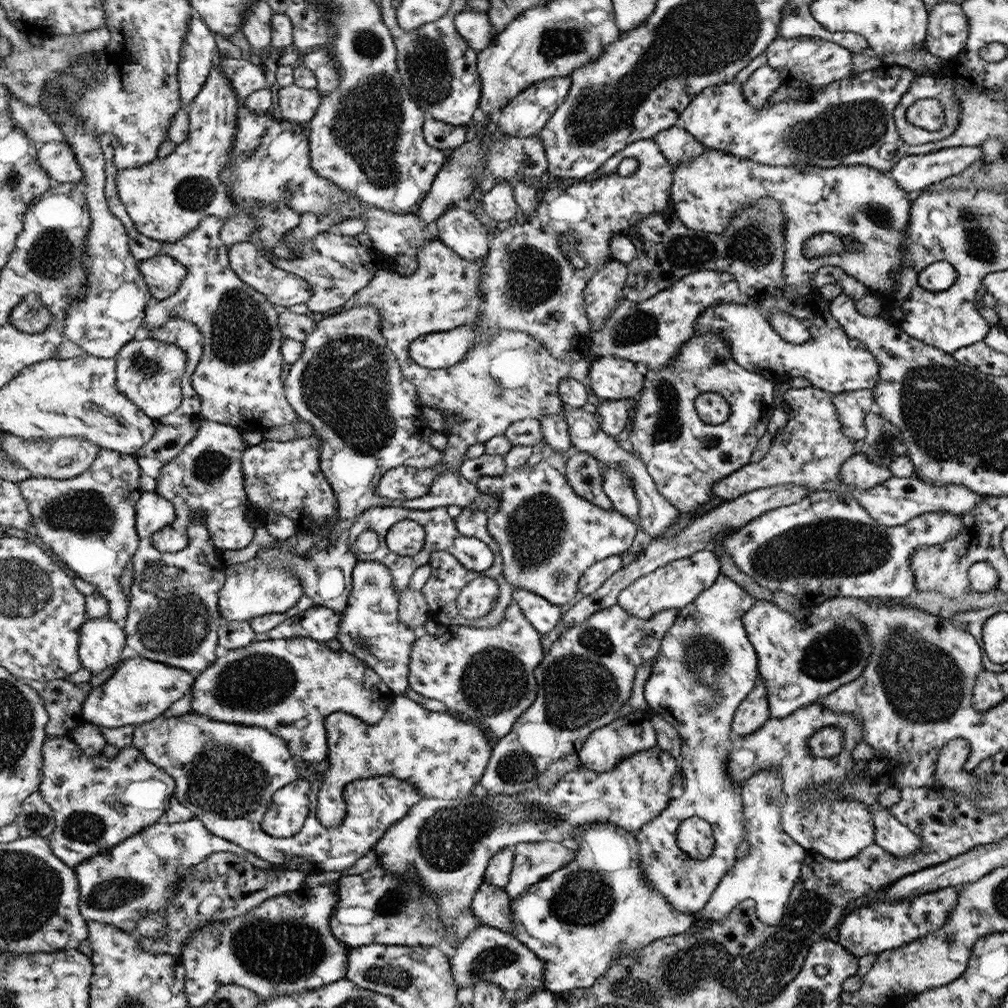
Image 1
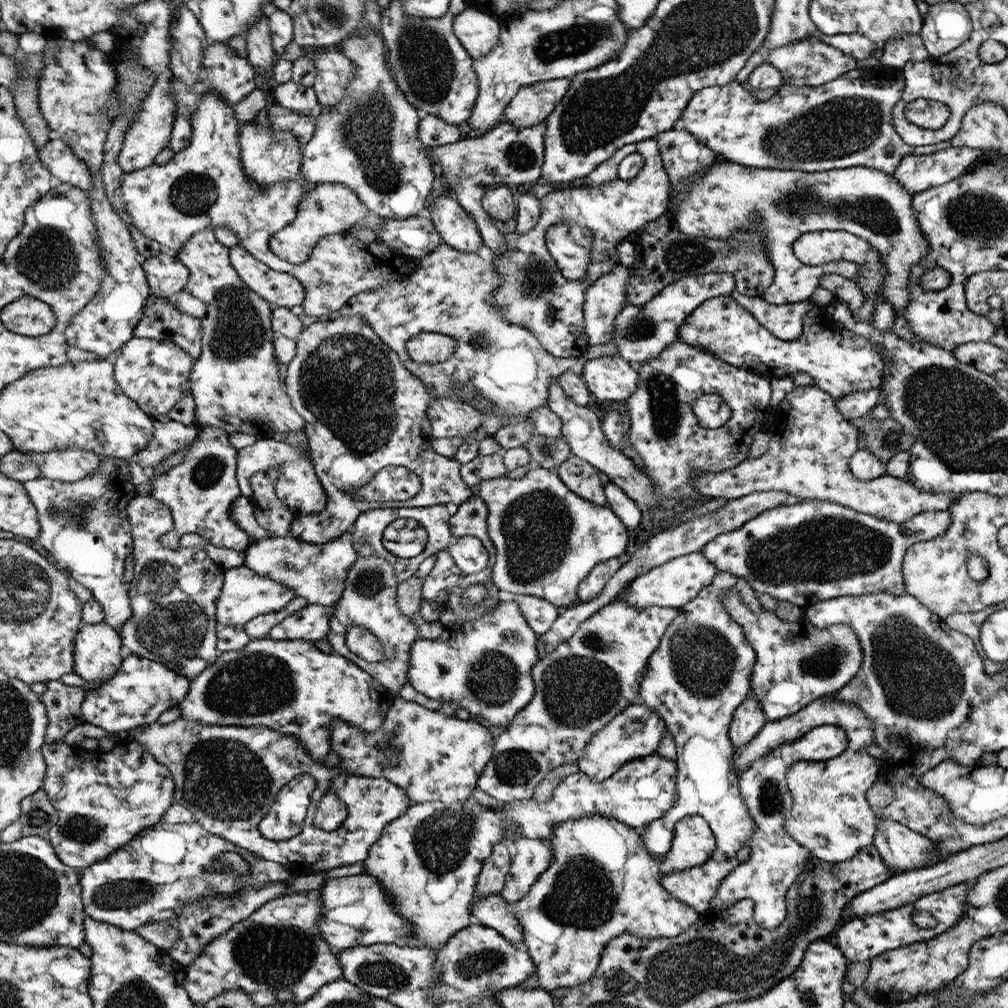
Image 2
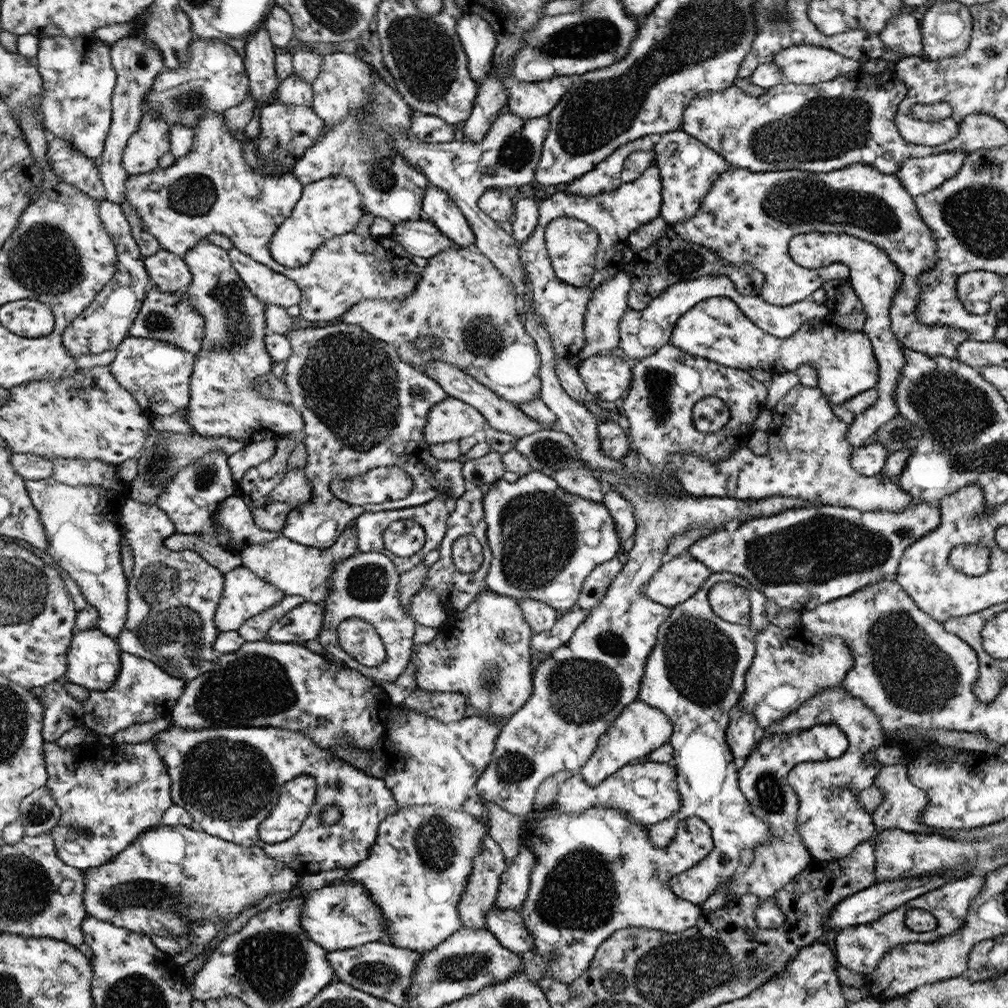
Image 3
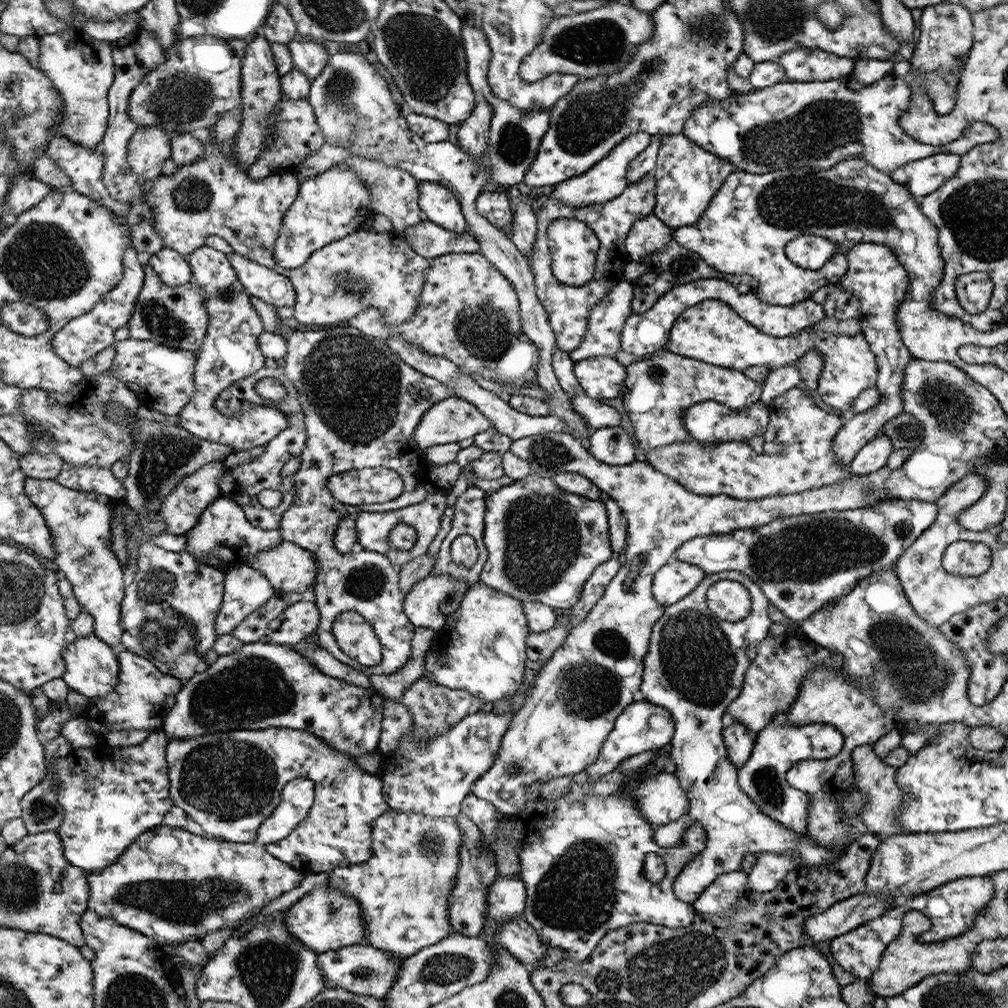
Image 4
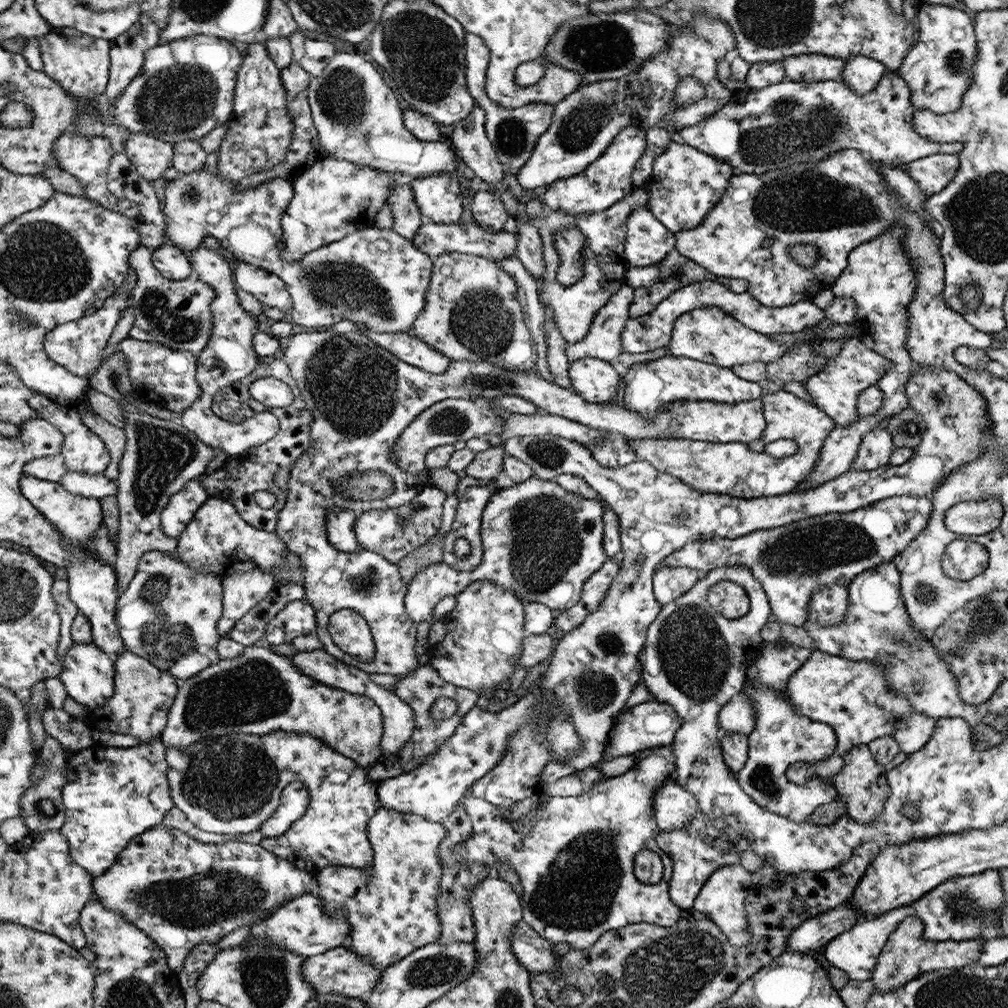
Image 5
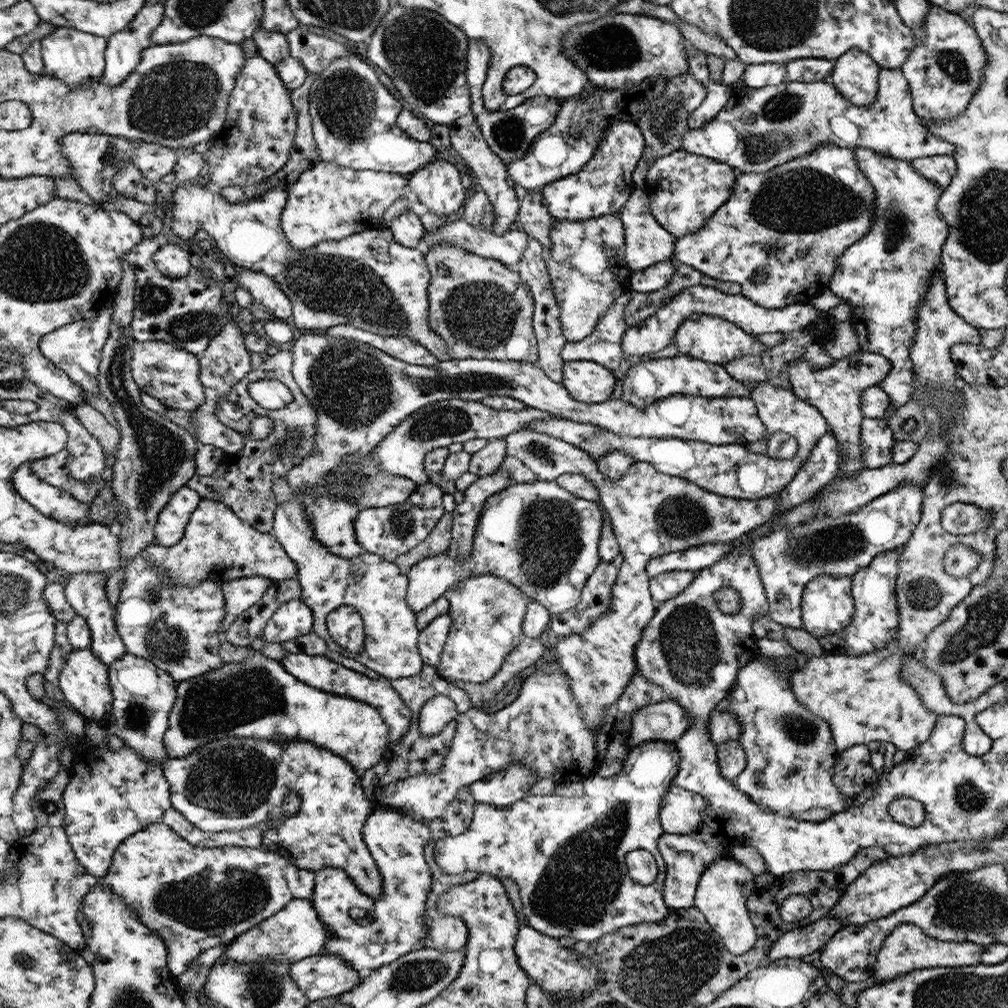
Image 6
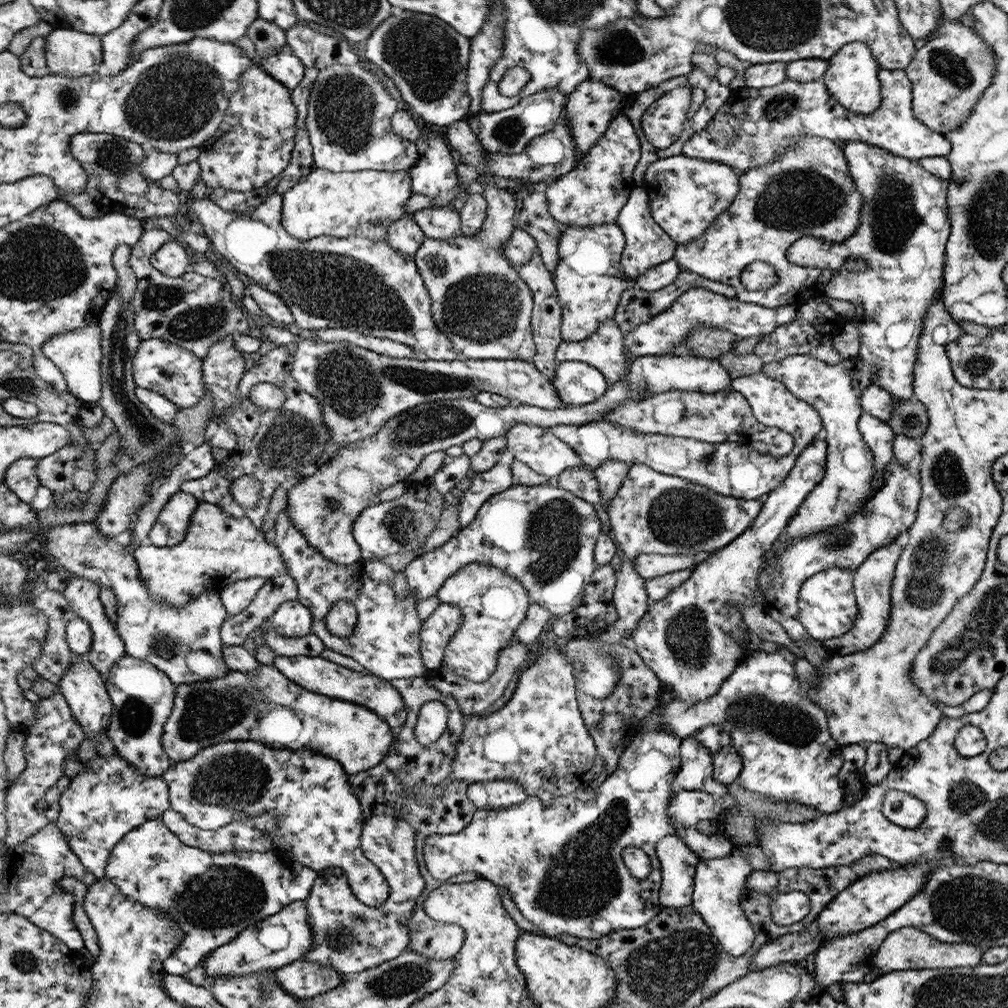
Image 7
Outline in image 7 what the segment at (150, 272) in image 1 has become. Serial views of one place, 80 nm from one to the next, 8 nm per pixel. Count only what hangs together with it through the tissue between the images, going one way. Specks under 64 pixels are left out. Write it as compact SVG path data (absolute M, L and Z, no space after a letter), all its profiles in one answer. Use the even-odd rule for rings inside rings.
M169 240L153 248L149 259L153 263L154 269L174 278L192 270L191 261L188 260L188 252L178 241Z

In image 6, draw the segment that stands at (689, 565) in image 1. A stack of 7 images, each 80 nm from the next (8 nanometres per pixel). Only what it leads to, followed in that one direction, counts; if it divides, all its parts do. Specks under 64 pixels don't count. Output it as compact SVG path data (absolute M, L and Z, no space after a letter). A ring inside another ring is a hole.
M674 570L651 578L649 589L652 591L653 600L657 605L669 601L680 594L693 581L694 577L696 577L694 571Z

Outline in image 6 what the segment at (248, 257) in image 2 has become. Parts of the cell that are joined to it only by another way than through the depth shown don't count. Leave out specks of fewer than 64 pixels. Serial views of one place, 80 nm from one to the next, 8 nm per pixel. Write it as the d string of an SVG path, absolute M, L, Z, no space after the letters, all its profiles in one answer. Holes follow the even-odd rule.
M238 269L232 276L232 281L243 286L252 295L254 301L272 310L275 320L290 321L293 316L292 302L285 291L273 280L262 273L248 269Z

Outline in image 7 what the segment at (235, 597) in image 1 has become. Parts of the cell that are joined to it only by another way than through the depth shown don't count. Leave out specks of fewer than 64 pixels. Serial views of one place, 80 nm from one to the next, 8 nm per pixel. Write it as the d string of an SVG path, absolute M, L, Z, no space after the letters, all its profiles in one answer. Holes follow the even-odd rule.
M250 577L237 580L223 588L220 592L228 618L240 614L250 606L250 601L258 592L258 589L265 584L265 578Z

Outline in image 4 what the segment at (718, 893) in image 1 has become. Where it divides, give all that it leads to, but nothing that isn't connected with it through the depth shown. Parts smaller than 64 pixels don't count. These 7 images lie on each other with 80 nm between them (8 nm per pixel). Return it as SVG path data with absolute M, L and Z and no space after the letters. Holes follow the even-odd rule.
M786 712L774 715L754 737L749 761L737 769L738 784L763 813L803 835L808 827L811 796L806 791L790 786L787 773L797 762L828 760L838 756L843 750L845 738L836 726L822 723L793 725L787 721ZM761 852L752 872L748 874L747 891L767 893L780 884L786 874L801 866L793 856Z

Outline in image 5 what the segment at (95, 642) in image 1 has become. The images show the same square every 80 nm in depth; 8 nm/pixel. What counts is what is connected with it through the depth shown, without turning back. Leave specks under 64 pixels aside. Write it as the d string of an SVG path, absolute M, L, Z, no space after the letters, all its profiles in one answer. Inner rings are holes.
M76 643L74 648L65 656L65 672L61 679L66 684L69 696L88 708L92 717L95 716L98 708L106 706L107 702L114 698L116 665L113 659L105 650L102 650L97 643Z

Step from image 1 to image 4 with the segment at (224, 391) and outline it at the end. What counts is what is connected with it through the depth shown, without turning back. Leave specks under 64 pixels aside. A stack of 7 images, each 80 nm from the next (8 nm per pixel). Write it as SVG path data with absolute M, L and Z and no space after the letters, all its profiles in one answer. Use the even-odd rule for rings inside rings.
M204 245L186 259L193 273L193 285L207 294L206 308L210 317L207 337L198 352L194 376L196 394L178 415L178 424L198 438L231 446L236 452L267 445L288 426L289 418L277 408L269 403L255 404L240 414L229 416L220 413L216 407L218 393L270 365L260 347L260 336L265 332L261 315L253 309L249 293L242 286L226 253Z

